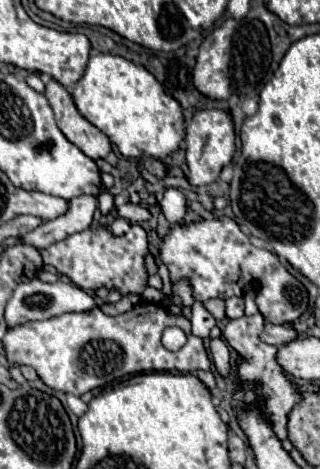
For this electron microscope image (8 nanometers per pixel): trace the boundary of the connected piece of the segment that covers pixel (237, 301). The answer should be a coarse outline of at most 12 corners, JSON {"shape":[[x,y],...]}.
{"shape":[[227,298],[227,318],[243,316],[243,298]]}

